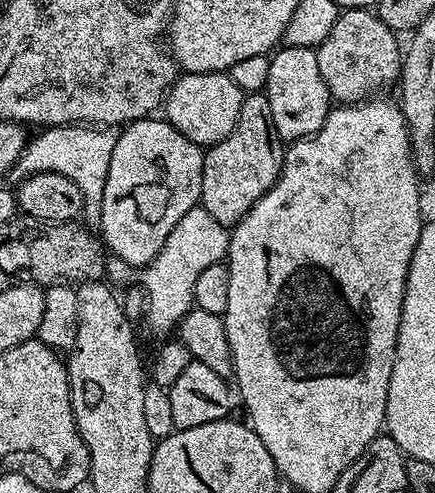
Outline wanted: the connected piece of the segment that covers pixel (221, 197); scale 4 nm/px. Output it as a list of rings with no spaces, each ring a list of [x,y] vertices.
[[[266,92],[248,93],[241,103],[241,115],[237,119],[237,127],[229,131],[225,139],[216,145],[210,146],[203,155],[203,174],[201,175],[201,208],[209,211],[217,223],[228,227],[239,224],[239,220],[246,215],[275,185],[279,172],[283,170],[283,155],[285,142],[277,135],[277,127],[273,127],[273,110],[269,108],[269,99]]]

